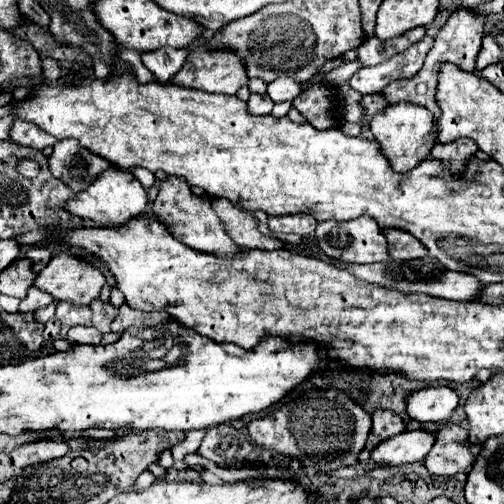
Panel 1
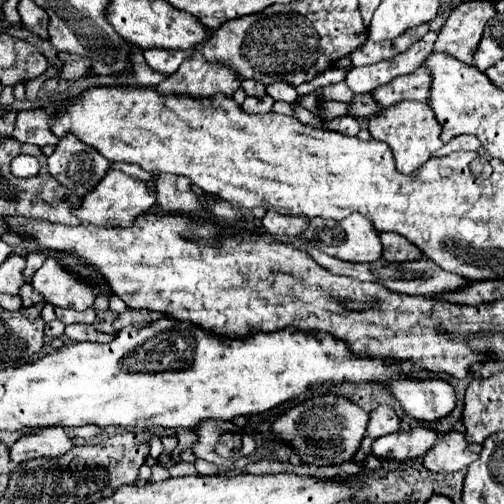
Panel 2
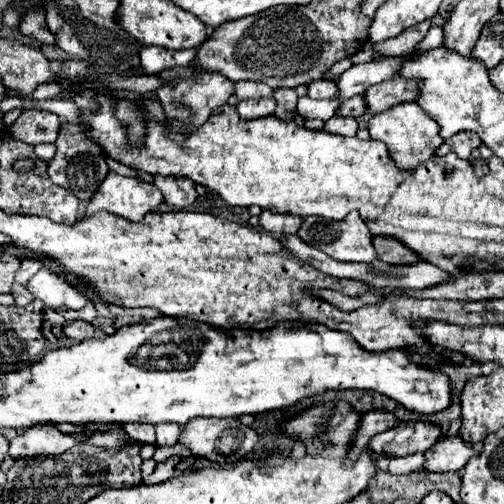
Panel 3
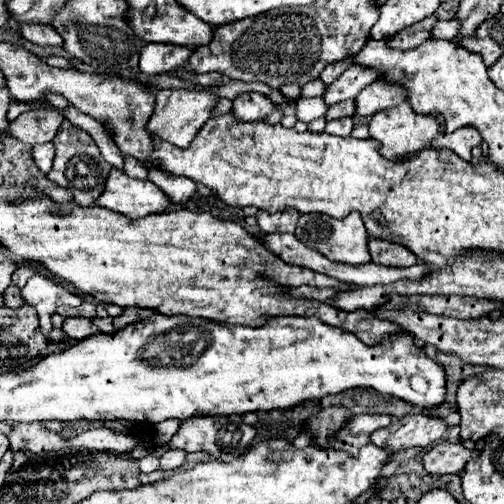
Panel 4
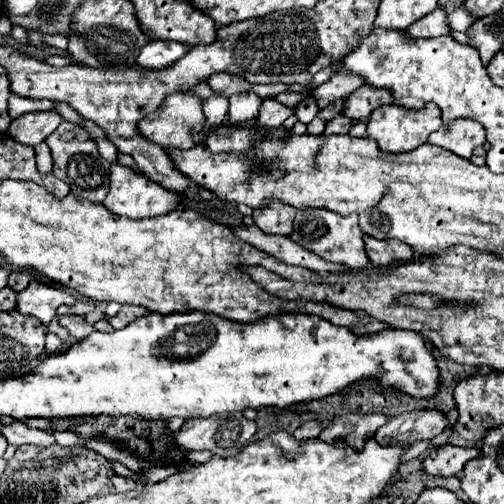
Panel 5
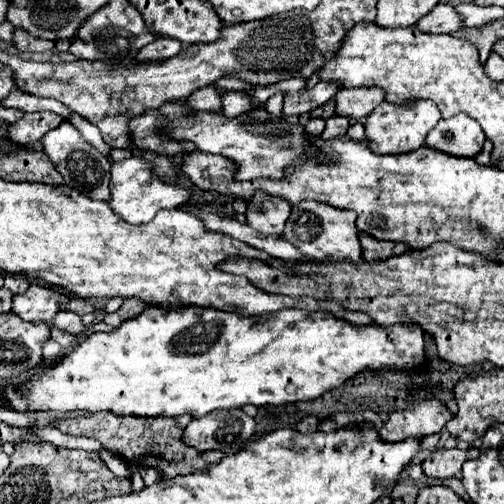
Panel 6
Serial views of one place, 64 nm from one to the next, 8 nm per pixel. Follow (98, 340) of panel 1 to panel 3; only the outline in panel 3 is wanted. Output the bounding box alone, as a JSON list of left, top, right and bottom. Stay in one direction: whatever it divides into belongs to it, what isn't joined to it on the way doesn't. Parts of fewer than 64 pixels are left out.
[64,322,96,342]

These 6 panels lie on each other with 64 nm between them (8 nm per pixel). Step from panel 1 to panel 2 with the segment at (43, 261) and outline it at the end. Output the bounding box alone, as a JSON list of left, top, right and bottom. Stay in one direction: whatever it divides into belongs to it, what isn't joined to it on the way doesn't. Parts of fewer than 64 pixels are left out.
[26,252,46,280]

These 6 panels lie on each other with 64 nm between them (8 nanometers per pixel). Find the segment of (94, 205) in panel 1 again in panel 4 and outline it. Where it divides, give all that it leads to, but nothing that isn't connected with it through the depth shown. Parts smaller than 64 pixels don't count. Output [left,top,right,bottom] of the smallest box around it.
[94,168,170,220]

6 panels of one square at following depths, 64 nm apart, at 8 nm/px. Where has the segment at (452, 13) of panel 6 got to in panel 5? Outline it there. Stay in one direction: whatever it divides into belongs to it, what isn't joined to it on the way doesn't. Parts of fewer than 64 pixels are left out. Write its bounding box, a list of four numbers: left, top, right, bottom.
[404,8,448,40]

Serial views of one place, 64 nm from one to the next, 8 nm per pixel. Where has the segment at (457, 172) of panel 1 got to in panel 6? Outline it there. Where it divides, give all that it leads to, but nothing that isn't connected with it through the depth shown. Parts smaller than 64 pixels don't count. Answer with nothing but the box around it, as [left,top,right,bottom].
[426,116,486,158]

